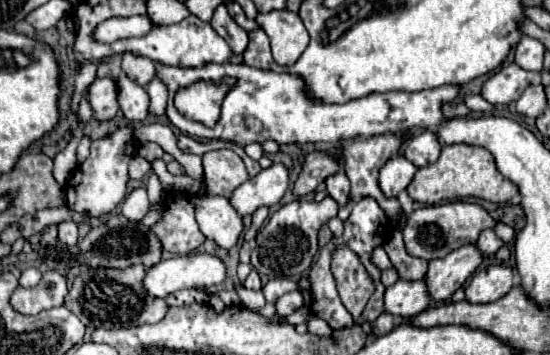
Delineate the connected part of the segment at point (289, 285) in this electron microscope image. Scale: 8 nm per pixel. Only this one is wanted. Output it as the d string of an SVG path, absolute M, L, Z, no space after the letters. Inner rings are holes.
M276 278L276 280L270 280L264 288L262 288L262 292L264 292L264 296L266 296L266 302L270 302L270 304L274 304L280 296L284 296L286 292L292 292L292 290L302 290L300 286L298 286L298 282L296 280L290 280L290 278Z

